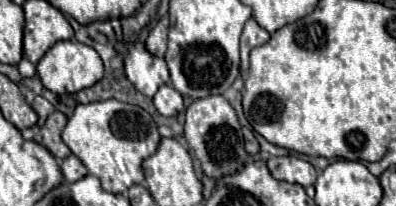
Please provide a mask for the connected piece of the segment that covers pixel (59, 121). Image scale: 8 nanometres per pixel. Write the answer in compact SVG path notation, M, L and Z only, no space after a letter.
M53 111L47 117L45 125L39 129L39 133L33 137L39 145L43 145L57 159L65 159L67 155L71 155L71 149L61 139L61 131L63 131L65 123L67 123L67 117L59 111Z

